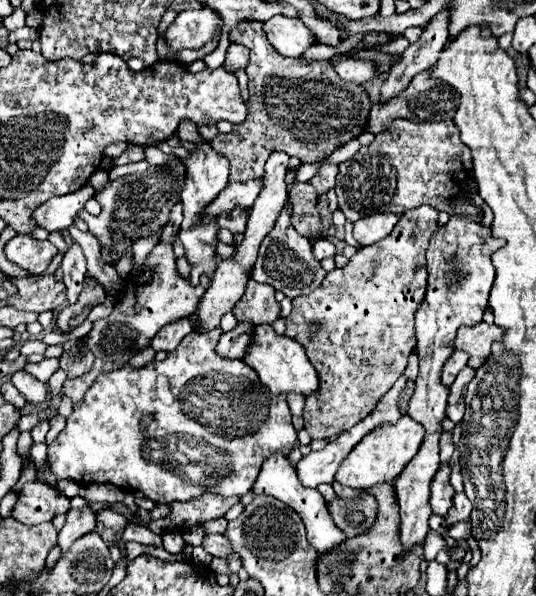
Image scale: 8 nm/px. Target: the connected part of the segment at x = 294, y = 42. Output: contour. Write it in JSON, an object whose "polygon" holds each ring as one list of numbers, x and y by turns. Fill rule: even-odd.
{"polygon":[[273,16,263,22,267,40,283,56,301,56,313,44,313,32,301,22,301,18]]}

